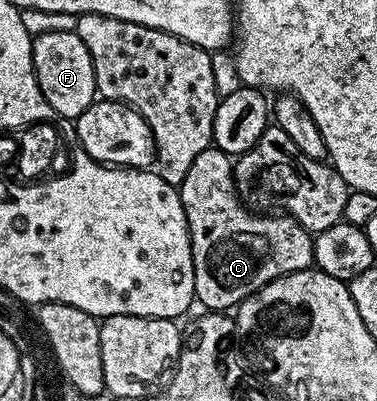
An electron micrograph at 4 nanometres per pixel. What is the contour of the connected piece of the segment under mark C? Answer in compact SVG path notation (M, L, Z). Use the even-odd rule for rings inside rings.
M216 146L203 150L203 154L195 158L195 163L191 165L191 170L187 170L187 178L183 178L179 191L189 227L189 241L195 266L193 295L196 303L202 304L202 309L236 309L247 297L255 295L260 288L267 286L267 282L314 267L313 236L292 216L249 211L237 194L231 158L226 152L220 152Z

